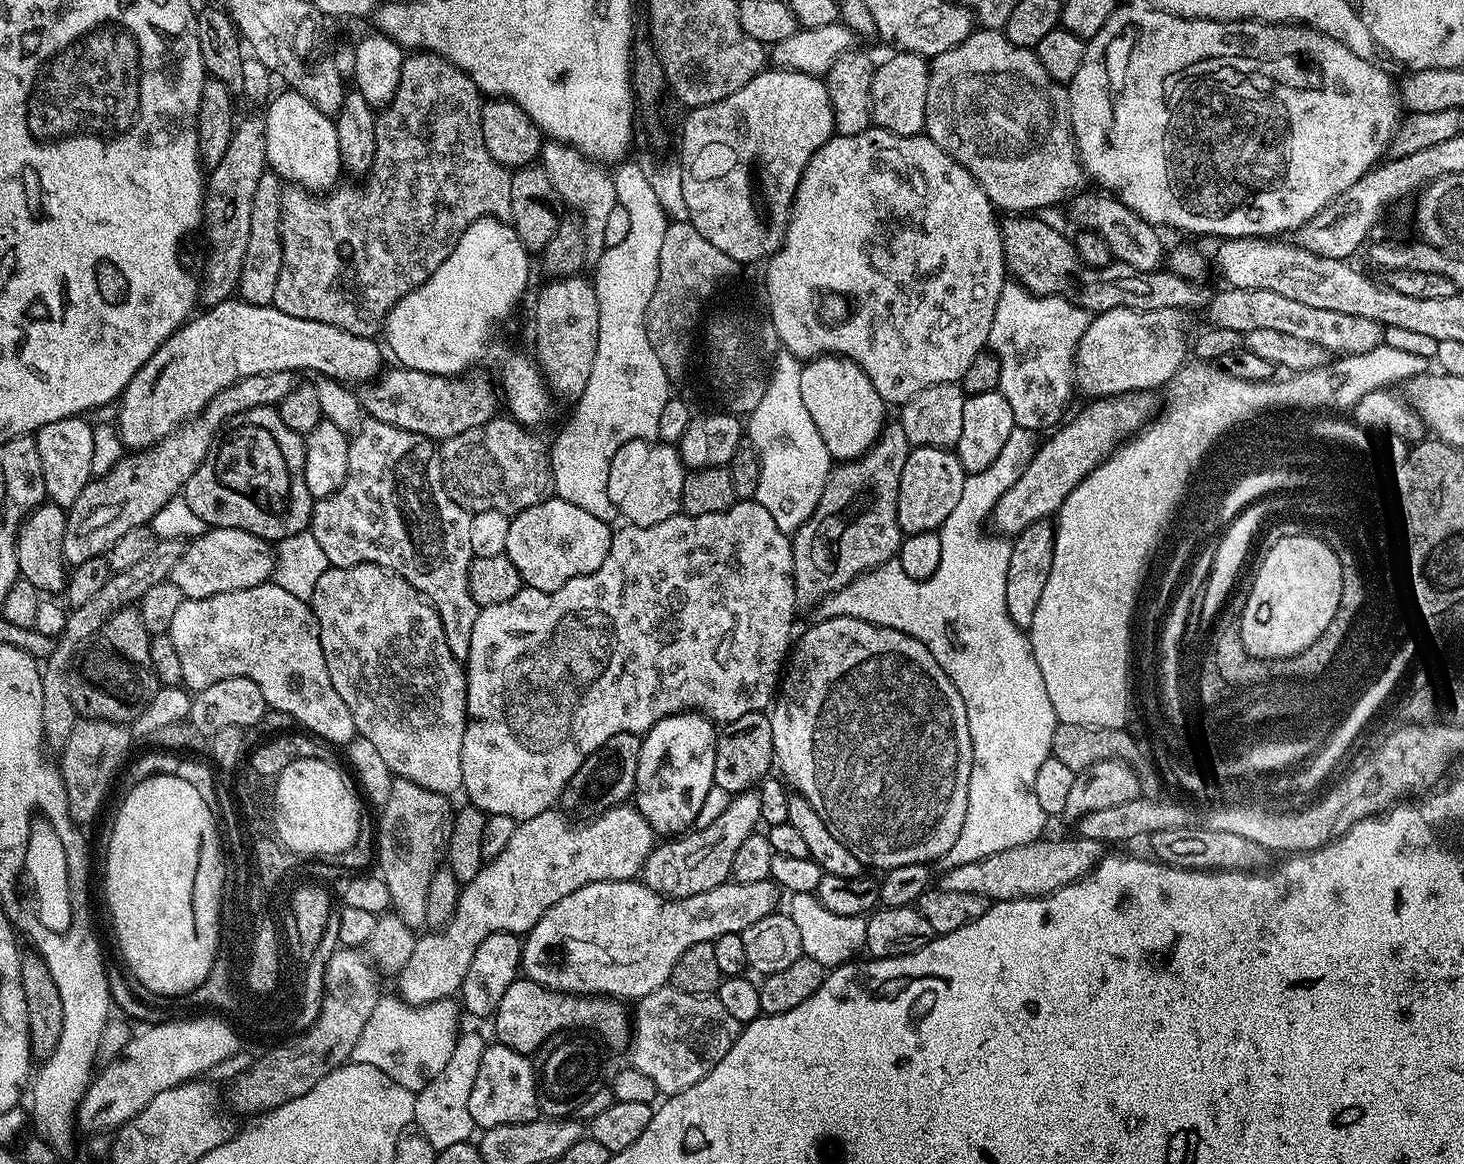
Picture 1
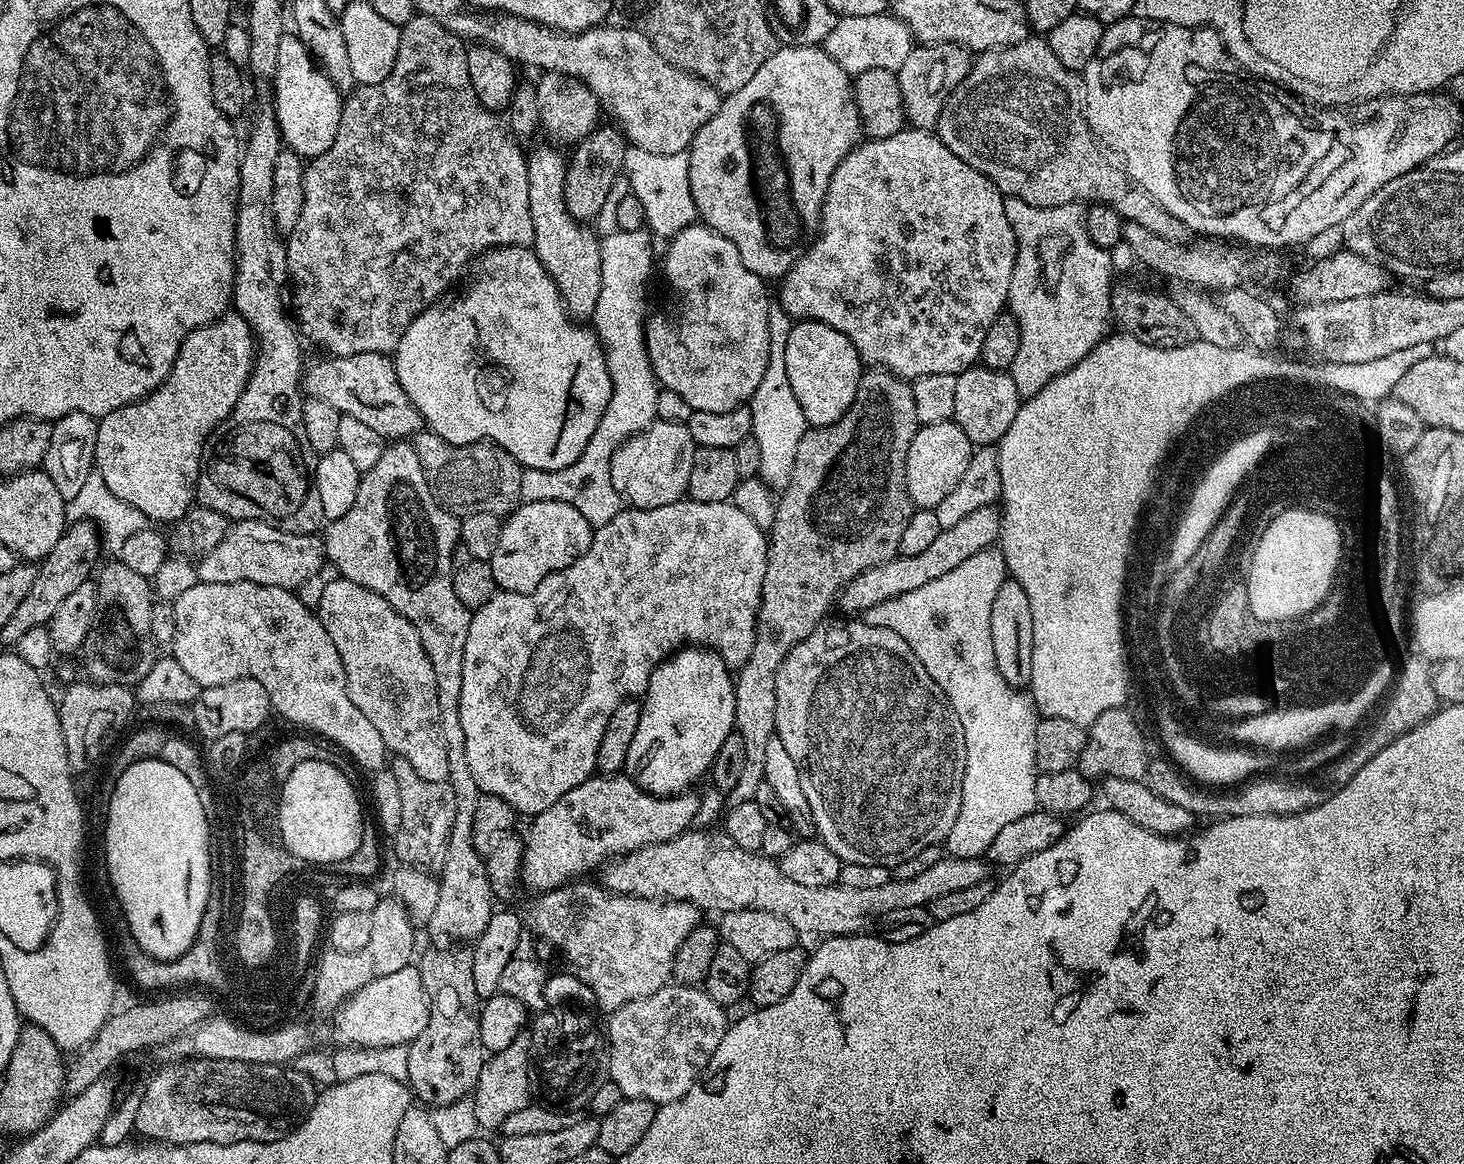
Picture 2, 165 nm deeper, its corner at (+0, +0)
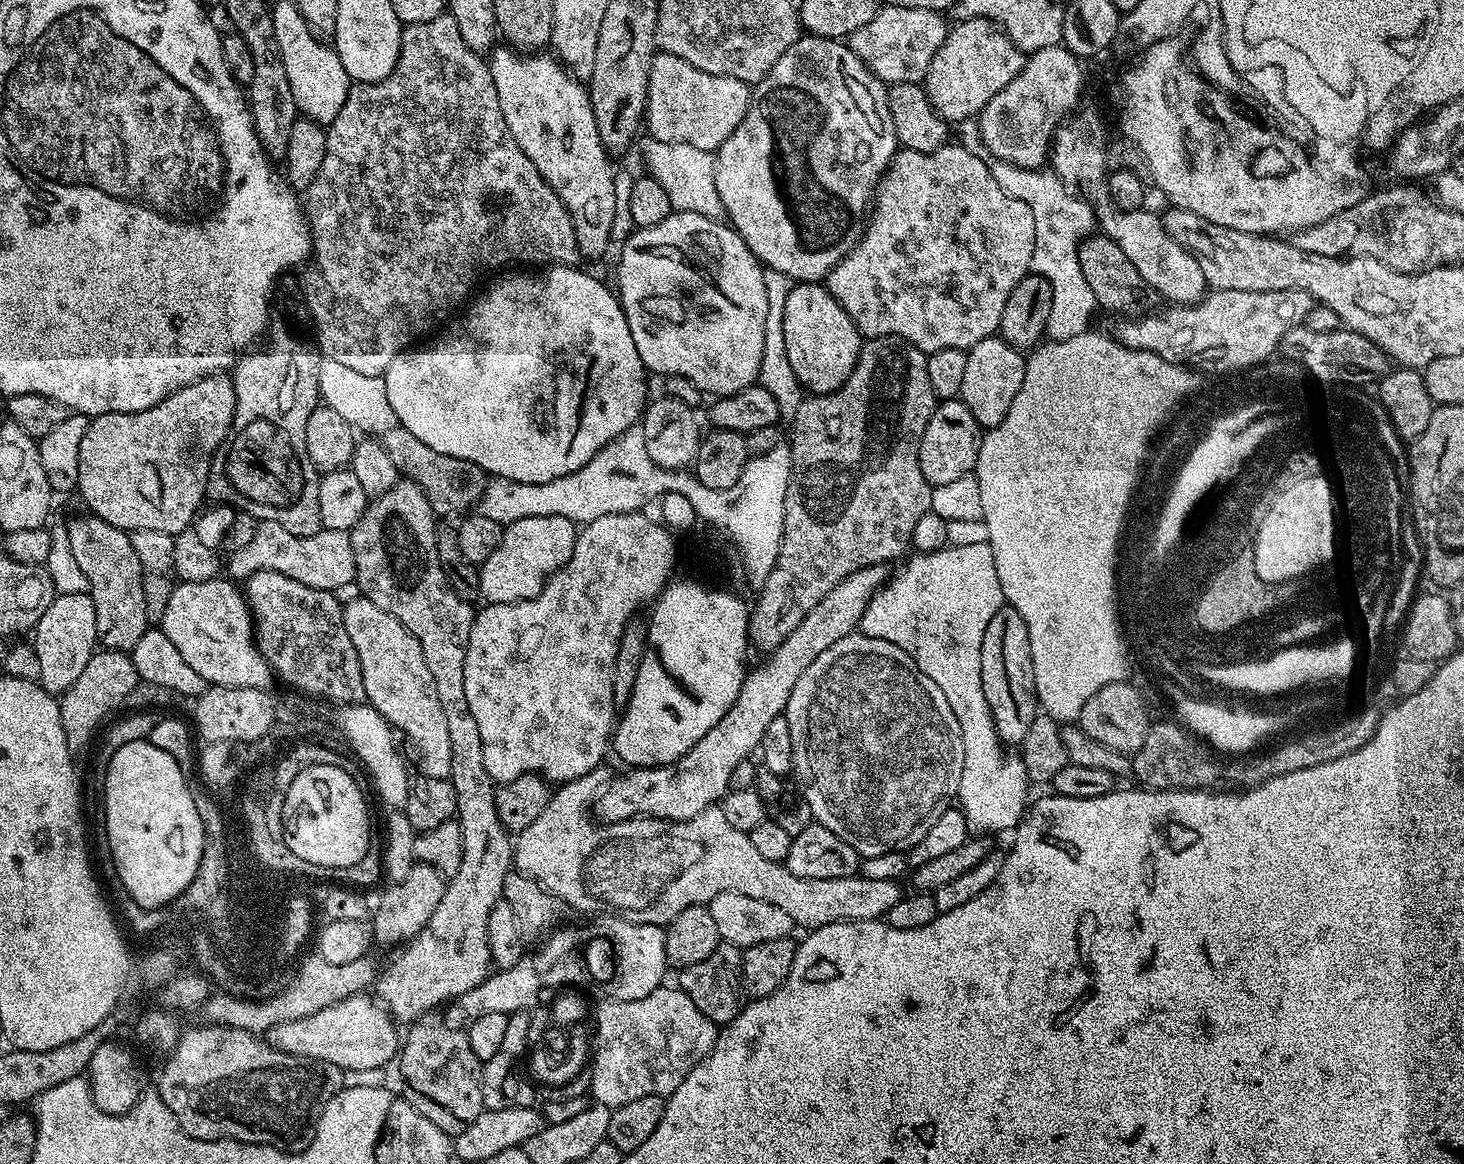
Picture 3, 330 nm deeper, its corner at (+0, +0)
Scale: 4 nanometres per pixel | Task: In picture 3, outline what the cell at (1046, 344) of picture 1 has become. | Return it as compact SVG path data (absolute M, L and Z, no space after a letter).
M962 120L957 125L958 142L976 157L986 160L994 180L1006 194L1018 201L1025 201L1034 216L1034 251L1031 255L1031 271L1051 282L1052 302L1050 317L1047 319L1045 335L1055 343L1066 338L1077 337L1091 327L1094 310L1098 305L1094 292L1083 277L1082 266L1078 263L1080 242L1091 235L1097 227L1095 208L1091 201L1065 183L1050 168L1032 169L1014 166L991 155L981 140L979 121Z

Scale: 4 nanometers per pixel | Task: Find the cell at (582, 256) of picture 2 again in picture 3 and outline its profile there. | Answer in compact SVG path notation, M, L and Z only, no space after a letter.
M497 46L490 53L490 67L498 90L498 106L502 106L502 118L506 118L514 142L522 146L522 154L534 162L538 174L546 178L554 194L558 194L566 206L574 222L574 238L581 257L602 255L608 248L608 239L616 224L616 176L612 173L613 161L598 134L598 122L594 122L587 87L552 54L521 54L511 47Z

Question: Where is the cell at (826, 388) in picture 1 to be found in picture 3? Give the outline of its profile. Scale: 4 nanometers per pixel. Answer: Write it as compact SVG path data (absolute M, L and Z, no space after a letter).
M796 282L790 290L790 298L786 298L786 310L782 318L782 334L786 334L786 358L790 358L790 367L798 378L801 388L812 394L833 392L841 388L850 378L860 356L862 337L854 326L850 314L838 306L834 294L820 282Z

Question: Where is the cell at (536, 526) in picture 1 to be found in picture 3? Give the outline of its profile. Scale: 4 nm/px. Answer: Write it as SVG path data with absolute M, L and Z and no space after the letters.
M547 516L546 518L518 518L518 522L507 525L504 533L502 534L502 542L498 542L498 550L494 550L494 554L490 554L490 558L486 558L486 562L479 565L480 569L480 595L487 603L490 604L517 604L523 600L533 600L538 593L544 588L544 581L557 572L560 567L568 561L572 556L572 551L576 545L576 533L578 526L570 518L558 518L557 516Z

